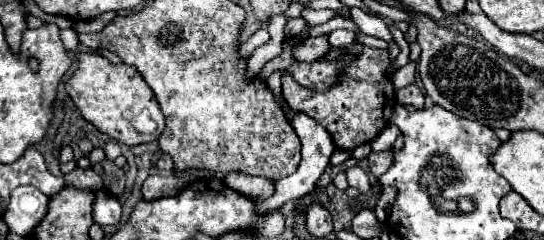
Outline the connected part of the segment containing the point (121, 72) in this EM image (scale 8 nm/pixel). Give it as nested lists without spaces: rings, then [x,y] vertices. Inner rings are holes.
[[[79,53],[79,69],[67,81],[67,93],[71,95],[75,107],[81,111],[81,115],[89,123],[93,123],[101,133],[107,133],[111,139],[125,143],[129,147],[149,143],[149,141],[157,139],[165,129],[165,117],[159,109],[159,103],[155,101],[151,87],[143,81],[139,71],[125,63],[115,65],[99,53]],[[141,109],[147,109],[159,125],[157,131],[151,135],[143,135],[143,133],[135,131],[131,121],[125,117],[125,113],[133,115],[133,113],[141,113]]]

